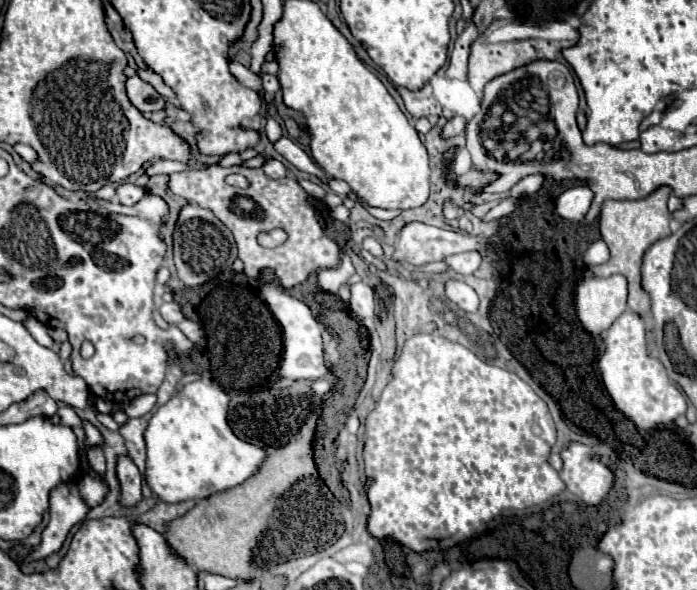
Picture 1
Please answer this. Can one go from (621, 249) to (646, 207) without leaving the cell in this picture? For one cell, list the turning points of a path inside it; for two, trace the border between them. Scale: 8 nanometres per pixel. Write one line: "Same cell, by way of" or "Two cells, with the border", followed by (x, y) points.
Same cell, by way of (627, 246), (627, 218)

